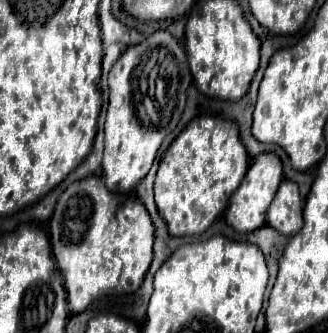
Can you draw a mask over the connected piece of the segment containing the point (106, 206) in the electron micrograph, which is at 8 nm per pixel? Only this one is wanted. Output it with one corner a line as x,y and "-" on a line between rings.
101,176
73,182
63,192
49,222
49,236
57,268
63,274
71,314
85,312
89,304
97,298
137,292
153,258
153,222
149,222
145,206
141,206
135,196
109,194
109,190
105,190
105,184
101,182

